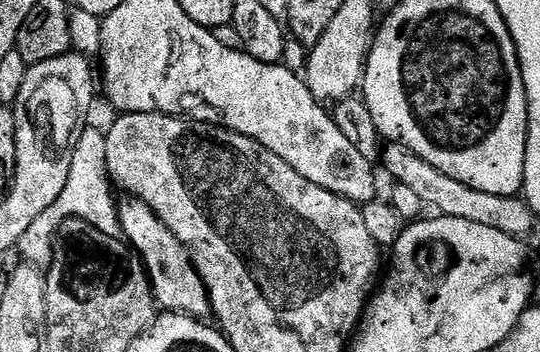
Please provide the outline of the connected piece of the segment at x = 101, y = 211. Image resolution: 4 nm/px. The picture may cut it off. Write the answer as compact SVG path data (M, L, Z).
M95 124L85 126L82 132L82 140L78 140L78 148L74 152L74 164L70 164L70 180L66 180L66 188L62 188L62 196L30 224L30 229L24 233L18 247L18 254L28 261L33 267L40 268L45 265L46 260L51 259L54 249L52 241L60 230L60 225L67 218L81 218L89 222L96 230L101 230L108 238L120 238L120 211L118 209L118 198L112 195L113 183L108 176L108 165L106 164L106 134L103 129L99 130Z

